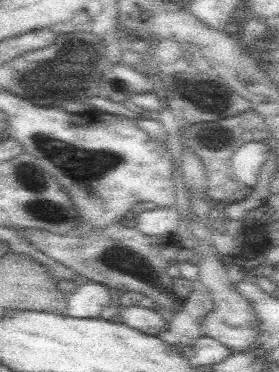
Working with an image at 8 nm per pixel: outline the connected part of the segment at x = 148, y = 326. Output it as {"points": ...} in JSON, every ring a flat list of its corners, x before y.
{"points":[[146,303,129,307,122,306,118,316,122,318,121,323,148,335,157,336,168,329,165,319]]}

